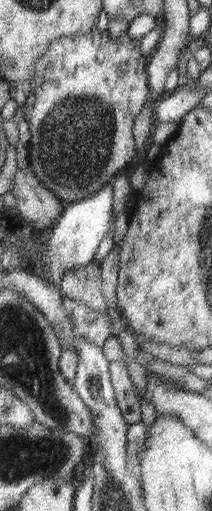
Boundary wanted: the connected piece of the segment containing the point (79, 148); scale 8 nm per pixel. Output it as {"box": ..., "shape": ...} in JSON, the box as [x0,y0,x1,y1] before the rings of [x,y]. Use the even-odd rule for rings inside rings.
{"box":[23,28,150,204],"shape":[[[94,28],[88,34],[54,40],[50,50],[36,60],[30,78],[31,91],[23,108],[32,131],[31,142],[27,145],[28,161],[41,182],[66,204],[97,194],[136,159],[133,129],[150,92],[147,72],[150,55],[142,55],[138,44],[138,39],[127,34],[111,39],[107,31]]]}

